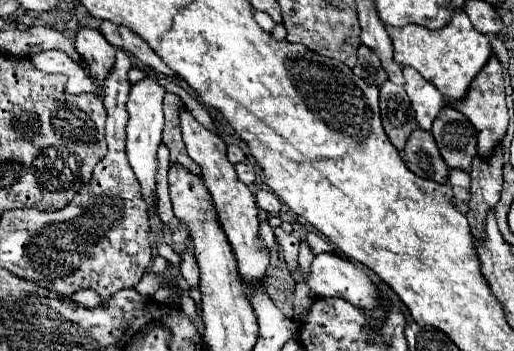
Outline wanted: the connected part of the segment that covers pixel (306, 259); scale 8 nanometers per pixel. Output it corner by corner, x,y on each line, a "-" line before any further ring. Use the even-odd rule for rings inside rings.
306,242
300,244
300,250
298,254
298,263
303,271
303,276
306,279
310,272
310,265
314,259
314,255
311,252
311,248

